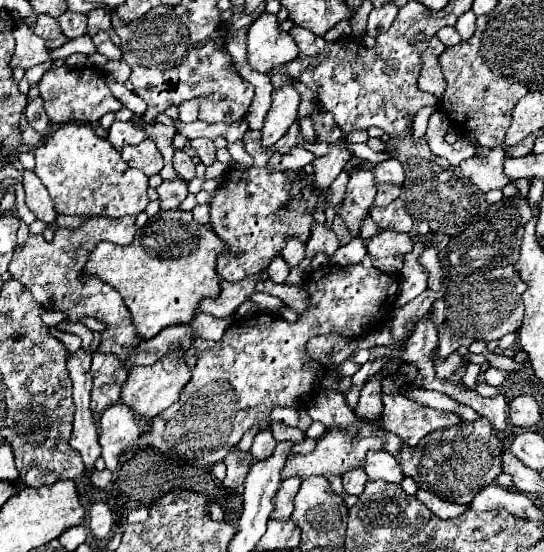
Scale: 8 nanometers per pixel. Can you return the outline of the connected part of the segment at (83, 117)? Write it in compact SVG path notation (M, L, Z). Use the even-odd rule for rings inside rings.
M67 67L49 69L39 83L41 97L45 101L45 111L53 123L97 123L105 113L119 111L123 105L113 97L109 87L105 85L103 75L97 69L71 71Z

